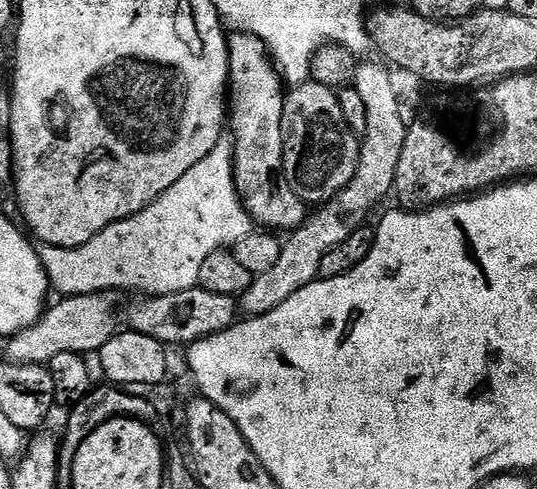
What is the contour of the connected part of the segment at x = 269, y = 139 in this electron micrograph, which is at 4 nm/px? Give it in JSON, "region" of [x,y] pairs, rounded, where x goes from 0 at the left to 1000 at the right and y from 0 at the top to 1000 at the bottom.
{"region":[[[439,63],[425,76],[425,178],[428,196],[428,282],[432,294],[432,350],[439,366],[439,387],[462,427],[471,454],[499,472],[542,472],[559,466],[577,442],[575,421],[536,376],[525,374],[525,339],[529,335],[529,200],[533,174],[520,141],[514,139],[499,100],[469,67]]]}

